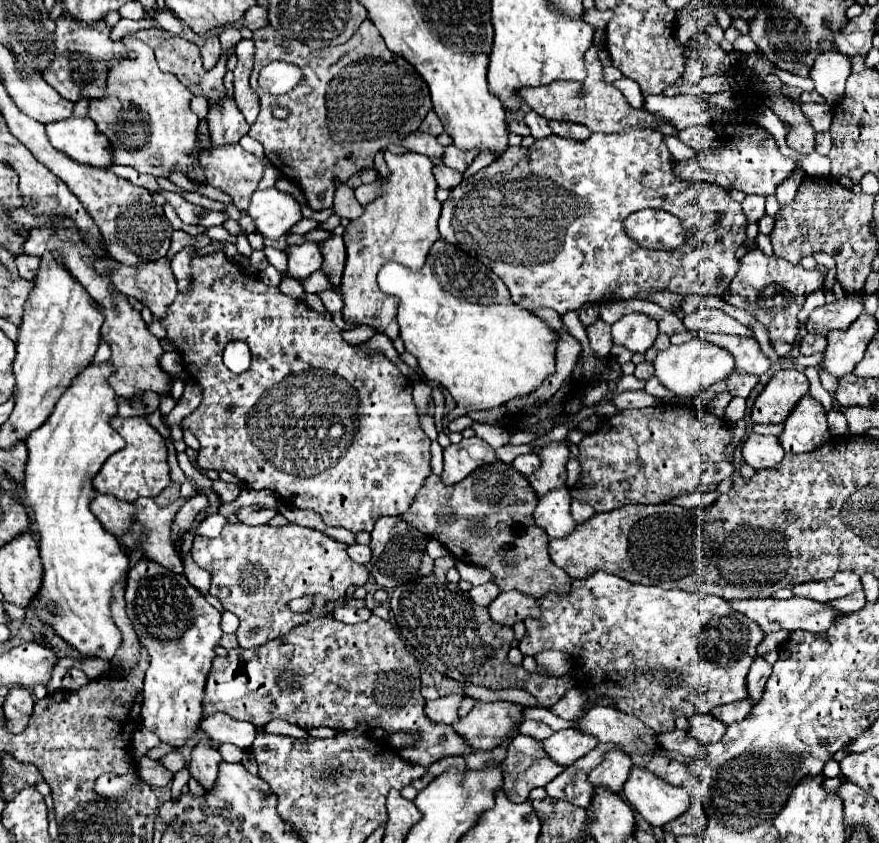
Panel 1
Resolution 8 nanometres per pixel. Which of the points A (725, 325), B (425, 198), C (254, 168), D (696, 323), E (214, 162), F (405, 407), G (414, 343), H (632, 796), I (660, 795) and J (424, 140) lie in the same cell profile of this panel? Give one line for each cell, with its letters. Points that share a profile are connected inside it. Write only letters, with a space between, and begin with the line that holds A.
A D
B
C E
F
G
H I
J

